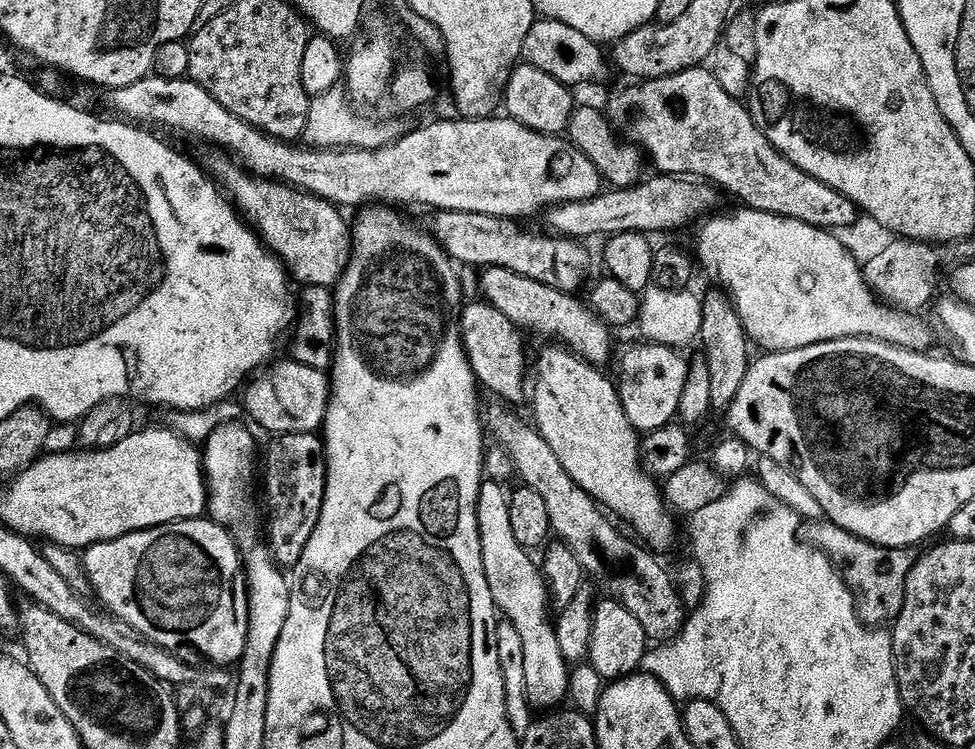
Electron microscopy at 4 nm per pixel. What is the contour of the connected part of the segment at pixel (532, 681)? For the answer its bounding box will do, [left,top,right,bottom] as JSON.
[476,480,570,710]

